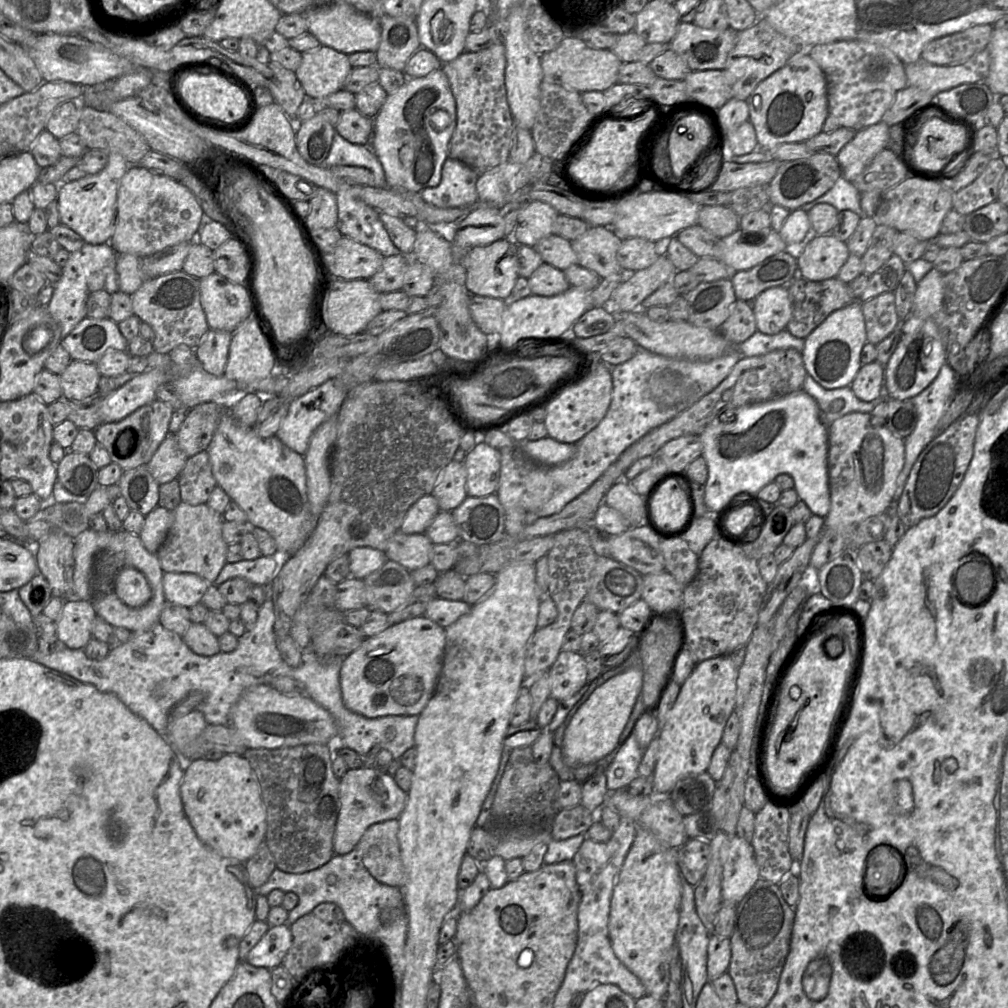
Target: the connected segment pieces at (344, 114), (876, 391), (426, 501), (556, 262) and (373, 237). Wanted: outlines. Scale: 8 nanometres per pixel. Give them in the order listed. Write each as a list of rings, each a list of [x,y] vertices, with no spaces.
[[[356,109],[342,111],[335,131],[353,144],[370,146],[373,118],[364,116]]]
[[[877,361],[862,365],[850,388],[859,400],[877,402],[884,396],[884,366]]]
[[[433,494],[424,495],[408,509],[399,531],[404,534],[425,533],[439,511],[436,497]]]
[[[551,234],[540,240],[533,248],[540,254],[543,262],[562,271],[577,264],[577,256],[571,241],[561,236]]]
[[[336,193],[336,201],[336,228],[342,236],[375,249],[383,257],[401,254],[384,228],[377,209],[348,193]]]

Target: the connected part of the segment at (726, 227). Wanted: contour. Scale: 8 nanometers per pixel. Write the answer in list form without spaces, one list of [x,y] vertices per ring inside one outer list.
[[[701,206],[698,224],[719,239],[739,229],[740,217],[729,206]]]

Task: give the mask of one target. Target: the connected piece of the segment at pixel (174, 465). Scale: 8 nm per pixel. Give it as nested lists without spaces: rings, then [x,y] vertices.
[[[169,432],[146,466],[159,484],[165,484],[177,479],[187,458],[178,446],[175,434]]]

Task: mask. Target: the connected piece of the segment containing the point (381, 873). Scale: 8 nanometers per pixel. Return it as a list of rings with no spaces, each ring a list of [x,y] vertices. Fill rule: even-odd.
[[[399,819],[373,824],[355,847],[365,867],[377,881],[397,888],[404,886],[408,879],[401,857],[399,828]]]

